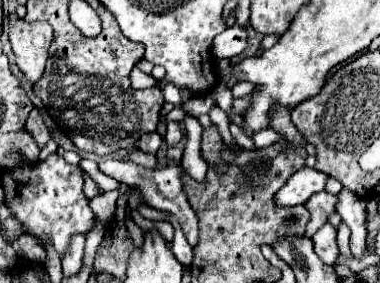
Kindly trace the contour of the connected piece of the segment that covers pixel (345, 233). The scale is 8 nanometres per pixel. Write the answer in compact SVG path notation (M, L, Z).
M342 222L337 229L337 243L340 254L346 258L353 257L349 247L350 234L349 227Z

